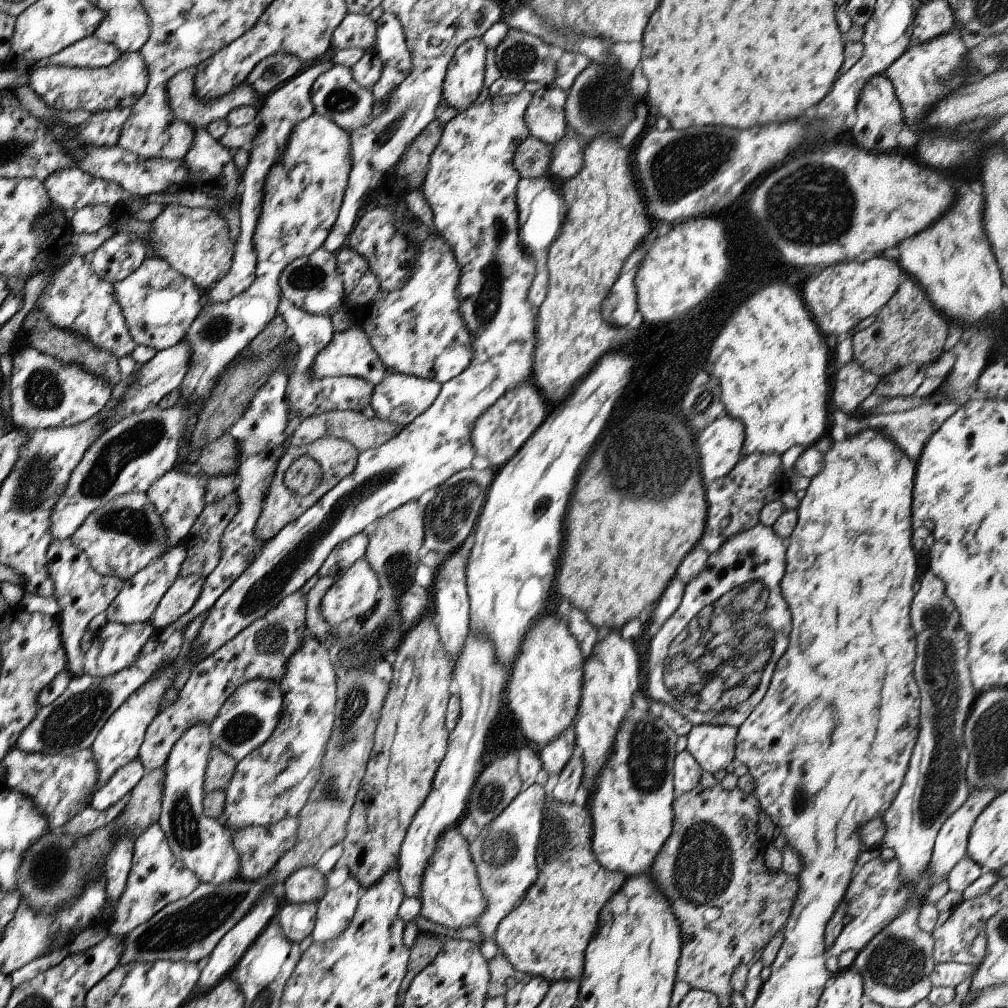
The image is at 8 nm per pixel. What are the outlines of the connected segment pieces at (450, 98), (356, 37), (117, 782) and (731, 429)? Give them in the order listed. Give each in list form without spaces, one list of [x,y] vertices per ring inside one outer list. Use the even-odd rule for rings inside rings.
[[[474,37],[454,51],[443,80],[444,100],[451,109],[469,109],[482,92],[487,50],[484,41]]]
[[[348,13],[331,36],[331,46],[340,49],[360,49],[366,52],[375,46],[377,22],[369,15]]]
[[[139,758],[121,766],[96,790],[90,805],[99,811],[106,810],[124,795],[130,793],[145,774],[144,765],[140,762]]]
[[[727,414],[696,433],[695,439],[702,456],[701,479],[707,486],[726,476],[740,460],[745,426],[741,420]]]

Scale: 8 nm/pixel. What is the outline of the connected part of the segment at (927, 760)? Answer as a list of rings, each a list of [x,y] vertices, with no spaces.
[[[931,571],[924,574],[920,588],[911,602],[911,625],[916,633],[917,655],[913,673],[921,694],[921,713],[919,716],[919,735],[916,746],[913,748],[907,775],[901,784],[892,806],[885,812],[883,819],[886,825],[886,834],[880,847],[893,848],[895,857],[900,863],[901,879],[907,885],[913,885],[919,874],[928,866],[933,854],[937,834],[944,821],[957,808],[960,808],[969,795],[966,769],[969,761],[969,752],[964,744],[964,727],[969,717],[970,708],[978,693],[970,686],[970,694],[960,690],[960,664],[968,664],[969,636],[962,628],[960,613],[956,605],[945,593],[945,584]]]

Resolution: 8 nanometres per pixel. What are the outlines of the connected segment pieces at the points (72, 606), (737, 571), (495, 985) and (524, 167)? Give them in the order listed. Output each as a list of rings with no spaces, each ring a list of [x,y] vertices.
[[[70,539],[55,540],[47,550],[47,571],[54,583],[53,597],[57,600],[62,619],[61,637],[67,654],[67,669],[73,676],[83,675],[84,653],[80,648],[82,635],[87,631],[90,620],[104,612],[113,603],[124,581],[118,576],[98,574],[89,563],[88,557]]]
[[[758,522],[752,528],[729,536],[720,548],[709,554],[705,567],[685,586],[680,606],[658,632],[653,634],[648,660],[644,660],[644,692],[648,692],[650,698],[675,708],[676,712],[691,720],[693,725],[715,724],[739,727],[744,719],[748,718],[766,694],[776,662],[788,648],[788,638],[793,624],[791,608],[784,600],[781,591],[781,582],[787,567],[788,545],[789,541],[778,536],[773,527]]]
[[[501,953],[487,961],[489,964],[489,991],[490,997],[505,996],[517,982],[525,980],[528,975],[517,971],[510,961]]]
[[[528,135],[528,138],[517,146],[513,156],[514,168],[521,178],[548,174],[552,148],[536,137]]]

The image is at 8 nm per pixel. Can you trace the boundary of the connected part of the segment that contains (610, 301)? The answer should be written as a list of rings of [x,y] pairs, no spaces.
[[[644,241],[626,259],[618,280],[601,304],[601,315],[609,325],[626,329],[637,314],[637,292],[634,277],[650,242]]]

